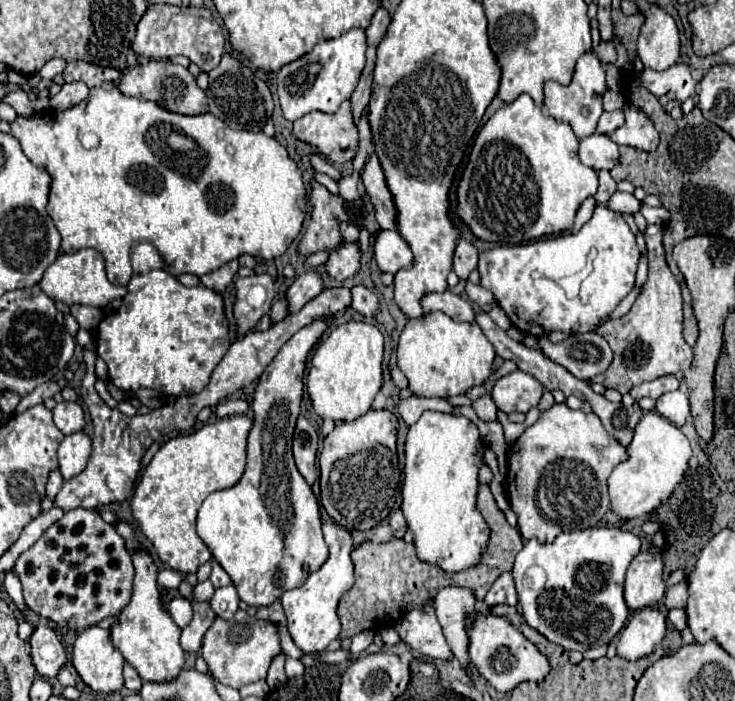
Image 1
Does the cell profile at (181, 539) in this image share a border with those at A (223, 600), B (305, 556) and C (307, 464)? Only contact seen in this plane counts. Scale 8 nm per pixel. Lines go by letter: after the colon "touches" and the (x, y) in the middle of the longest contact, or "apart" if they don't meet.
A: apart
B: touches (222, 489)
C: apart

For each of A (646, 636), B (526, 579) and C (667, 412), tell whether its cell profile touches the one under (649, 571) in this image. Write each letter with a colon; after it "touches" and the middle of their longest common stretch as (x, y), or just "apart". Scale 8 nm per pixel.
A: touches (644, 607)
B: touches (624, 582)
C: apart

